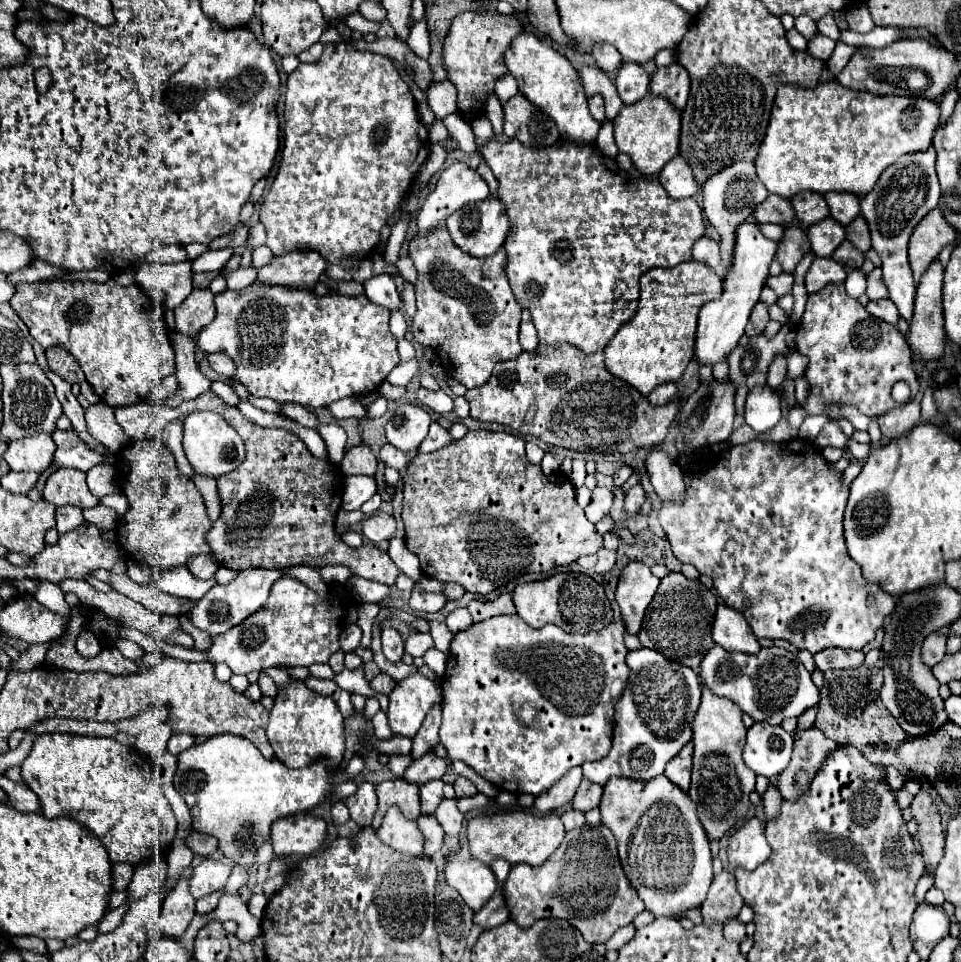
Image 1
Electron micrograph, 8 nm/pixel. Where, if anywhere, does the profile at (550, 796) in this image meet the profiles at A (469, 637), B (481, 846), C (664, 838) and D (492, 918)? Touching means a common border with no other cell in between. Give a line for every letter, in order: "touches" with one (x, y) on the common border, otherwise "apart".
A: touches (557, 781)
B: touches (547, 813)
C: apart
D: apart

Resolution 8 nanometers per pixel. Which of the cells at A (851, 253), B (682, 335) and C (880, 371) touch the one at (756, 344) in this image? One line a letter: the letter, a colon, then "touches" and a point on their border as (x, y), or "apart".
A: apart
B: apart
C: touches (793, 338)

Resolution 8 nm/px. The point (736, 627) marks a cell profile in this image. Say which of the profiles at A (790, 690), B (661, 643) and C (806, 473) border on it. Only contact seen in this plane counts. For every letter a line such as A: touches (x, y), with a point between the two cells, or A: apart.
A: touches (737, 651)
B: touches (712, 624)
C: touches (743, 616)

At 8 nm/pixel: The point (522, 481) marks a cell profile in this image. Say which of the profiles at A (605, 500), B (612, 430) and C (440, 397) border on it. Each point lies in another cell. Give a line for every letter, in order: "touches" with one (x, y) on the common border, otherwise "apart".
A: touches (587, 517)
B: touches (515, 433)
C: apart

